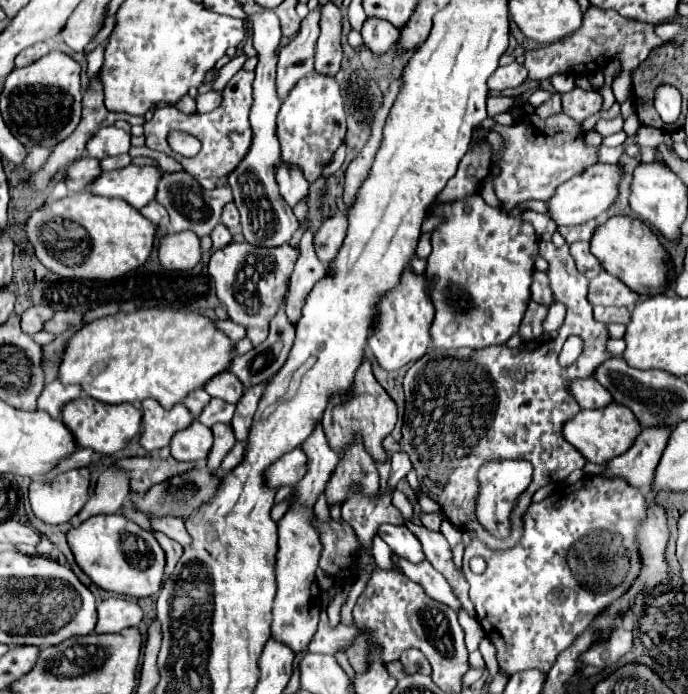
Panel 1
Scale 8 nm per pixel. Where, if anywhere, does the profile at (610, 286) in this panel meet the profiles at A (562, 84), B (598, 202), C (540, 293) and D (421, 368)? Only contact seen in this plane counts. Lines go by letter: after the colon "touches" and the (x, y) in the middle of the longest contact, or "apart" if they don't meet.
A: apart
B: apart
C: apart
D: touches (586, 295)

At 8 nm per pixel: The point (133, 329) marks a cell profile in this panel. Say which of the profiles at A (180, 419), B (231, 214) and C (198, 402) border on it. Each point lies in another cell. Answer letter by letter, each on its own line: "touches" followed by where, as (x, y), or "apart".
A: touches (160, 403)
B: apart
C: touches (191, 392)

